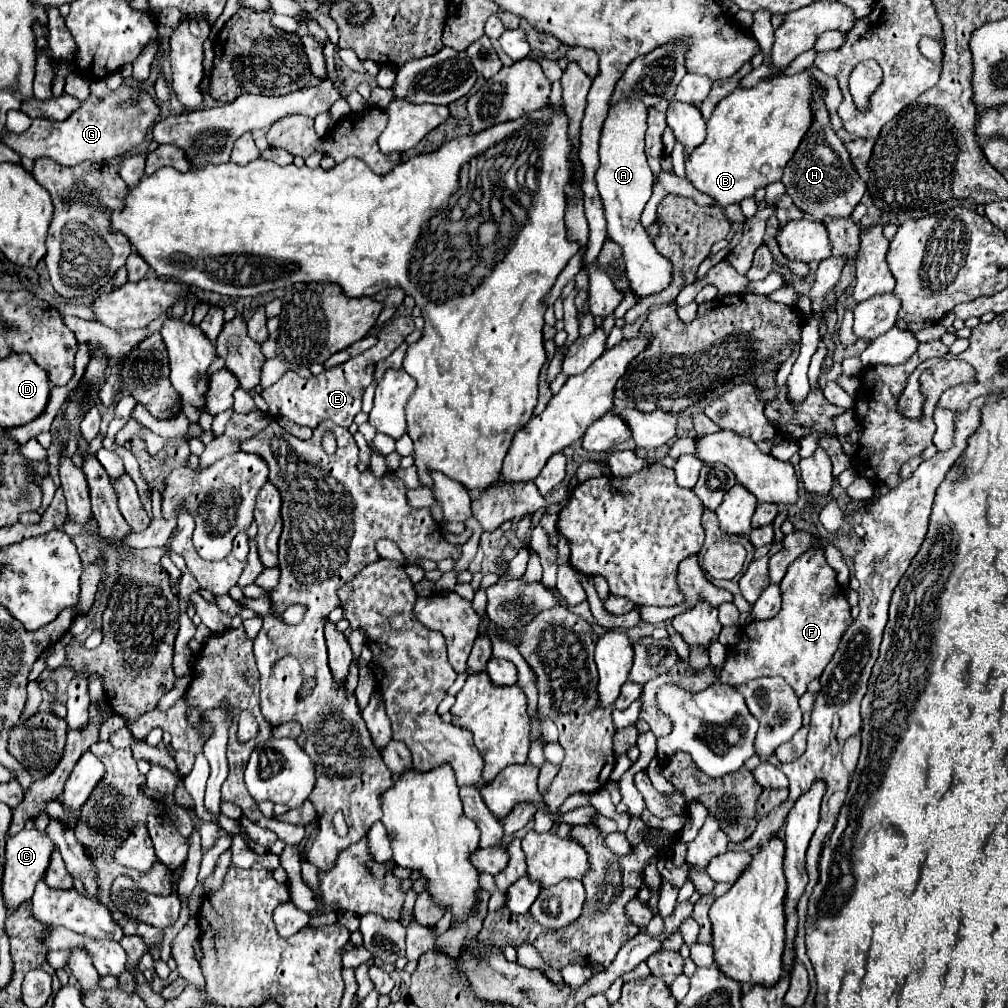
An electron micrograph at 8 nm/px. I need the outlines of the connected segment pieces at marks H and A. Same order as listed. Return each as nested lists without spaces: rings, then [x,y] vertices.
[[[814,90],[812,96],[812,108],[814,108],[814,120],[798,146],[798,152],[790,158],[790,164],[784,168],[782,182],[800,210],[810,212],[814,220],[822,222],[824,216],[848,216],[852,214],[854,206],[860,202],[860,198],[866,192],[864,180],[854,170],[848,150],[844,148],[842,140],[836,136],[830,124],[830,114],[826,108],[826,90]]]
[[[622,100],[610,106],[608,118],[602,128],[600,138],[600,168],[596,172],[598,190],[604,204],[604,214],[608,222],[608,236],[622,246],[626,260],[626,276],[630,288],[636,296],[648,296],[664,290],[672,280],[672,264],[662,258],[652,240],[648,238],[640,216],[652,196],[654,176],[650,172],[646,154],[644,154],[644,132],[648,120],[648,106],[642,100]]]

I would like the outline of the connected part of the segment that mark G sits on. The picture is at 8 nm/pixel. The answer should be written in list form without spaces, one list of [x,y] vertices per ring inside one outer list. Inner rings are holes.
[[[92,82],[90,96],[80,102],[80,108],[62,122],[34,118],[32,126],[22,132],[8,132],[2,140],[18,154],[24,154],[32,160],[52,158],[62,166],[76,166],[84,160],[104,162],[116,156],[124,156],[146,138],[146,132],[156,124],[160,116],[160,106],[156,100],[134,82],[124,82],[118,90],[110,90],[106,82]]]

